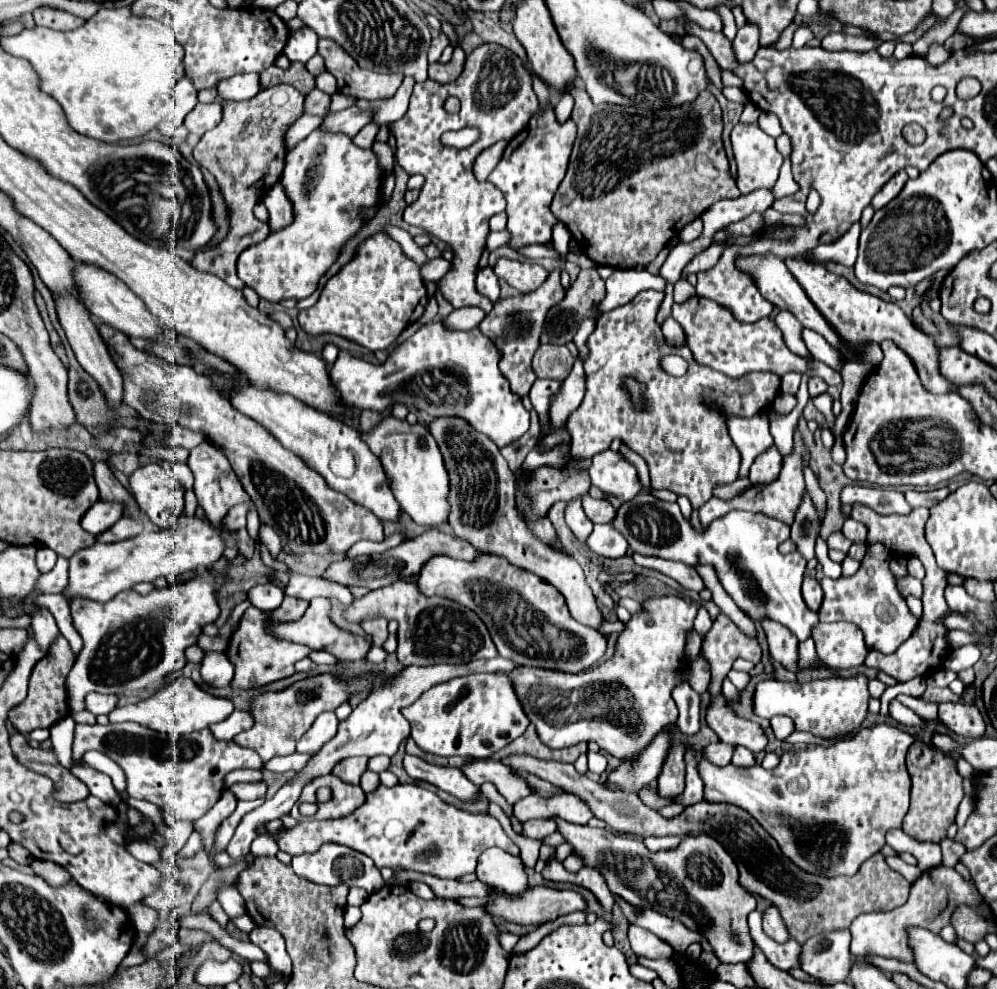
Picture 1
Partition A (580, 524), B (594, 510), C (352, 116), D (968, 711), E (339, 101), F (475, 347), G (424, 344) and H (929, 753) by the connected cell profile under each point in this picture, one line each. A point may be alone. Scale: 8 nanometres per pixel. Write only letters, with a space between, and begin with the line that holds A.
A
B
C
D
E
F G
H

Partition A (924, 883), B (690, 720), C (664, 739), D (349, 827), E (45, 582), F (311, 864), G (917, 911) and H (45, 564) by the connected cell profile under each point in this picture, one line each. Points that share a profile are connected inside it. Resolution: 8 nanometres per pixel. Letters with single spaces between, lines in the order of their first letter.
A G
B
C
D
E
F
H

